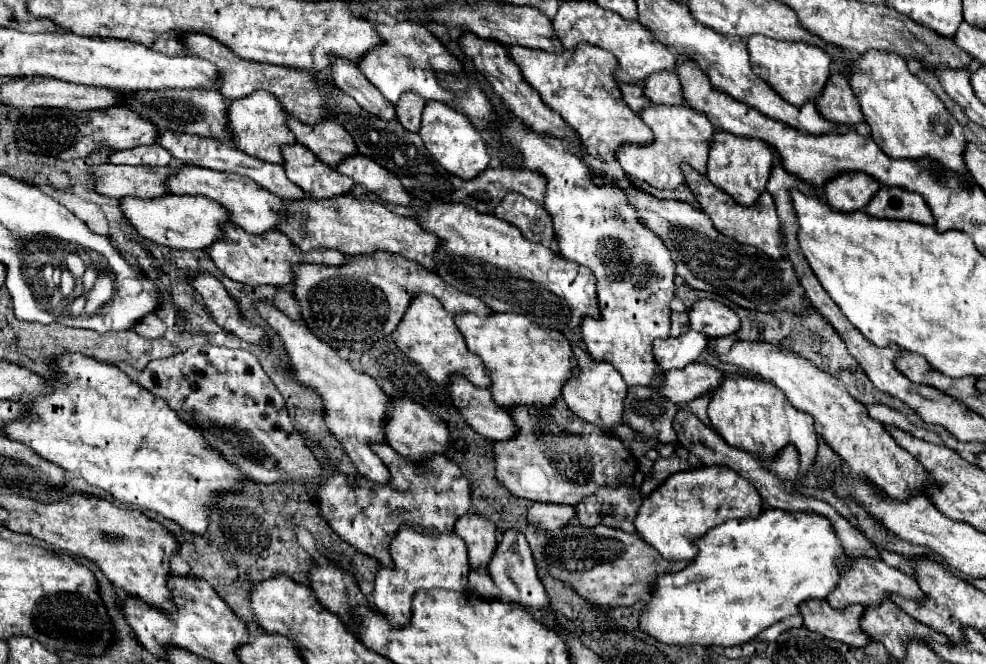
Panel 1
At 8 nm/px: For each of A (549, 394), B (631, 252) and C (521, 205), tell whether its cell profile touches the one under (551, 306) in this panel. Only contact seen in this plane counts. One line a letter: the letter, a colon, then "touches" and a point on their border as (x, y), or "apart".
A: touches (533, 321)
B: touches (595, 287)
C: touches (519, 230)

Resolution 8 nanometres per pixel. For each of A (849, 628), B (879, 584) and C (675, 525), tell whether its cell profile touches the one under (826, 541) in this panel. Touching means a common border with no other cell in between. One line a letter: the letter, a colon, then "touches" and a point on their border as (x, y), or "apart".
A: touches (808, 599)
B: touches (838, 579)
C: touches (718, 525)

